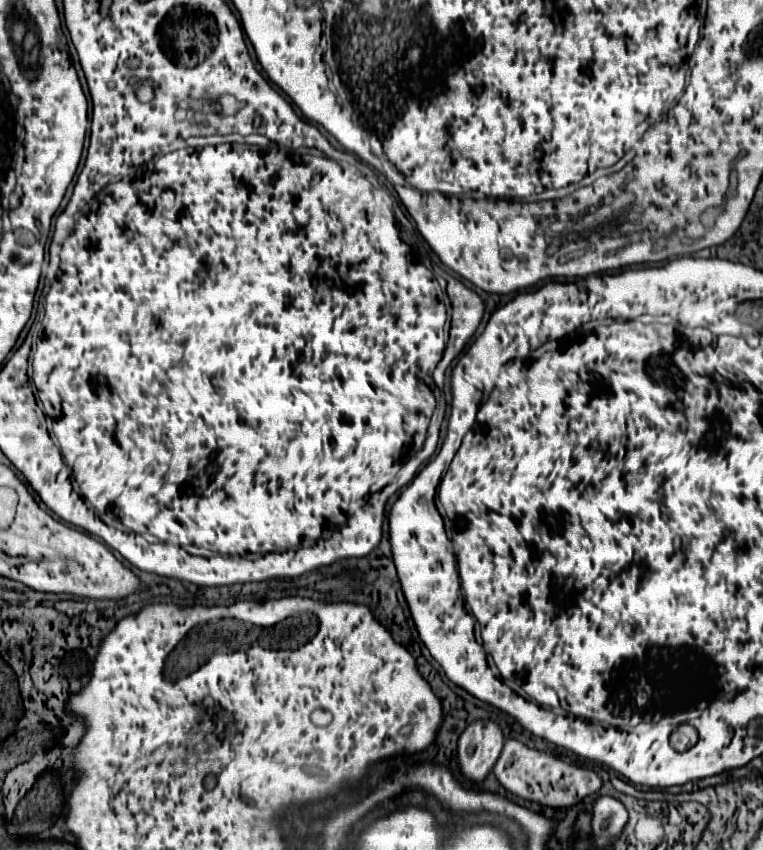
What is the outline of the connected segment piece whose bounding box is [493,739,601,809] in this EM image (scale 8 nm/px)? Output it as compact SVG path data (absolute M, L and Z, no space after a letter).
M515 739L505 741L505 747L501 751L501 757L495 763L493 773L495 773L497 781L509 793L517 795L519 799L539 803L543 807L553 807L553 809L555 807L571 807L571 805L579 803L581 799L585 799L587 795L593 795L601 789L601 779L593 769L563 763L557 757L529 749Z

